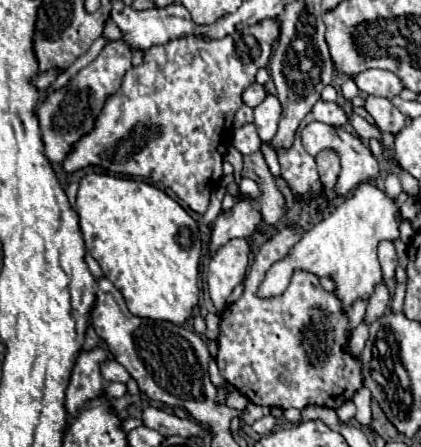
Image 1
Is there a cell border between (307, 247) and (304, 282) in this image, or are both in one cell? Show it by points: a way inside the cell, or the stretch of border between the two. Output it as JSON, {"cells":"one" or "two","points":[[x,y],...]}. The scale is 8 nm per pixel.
{"cells":"two","points":[[268,298],[278,297],[284,293],[284,290],[286,290],[290,283],[294,270],[307,270],[320,279]]}

